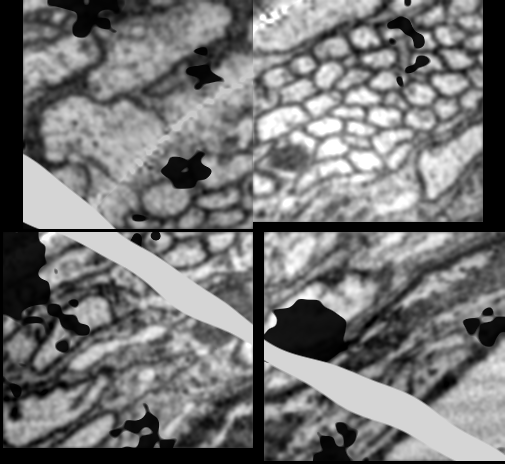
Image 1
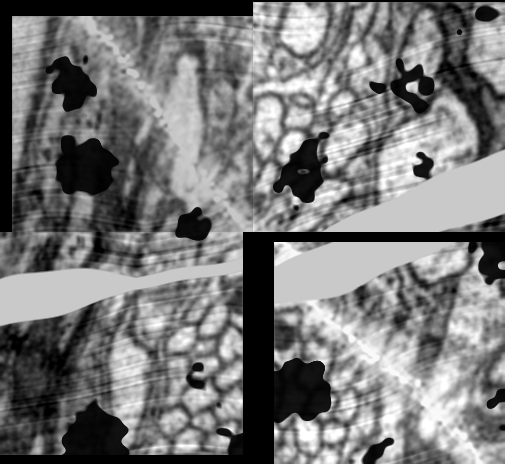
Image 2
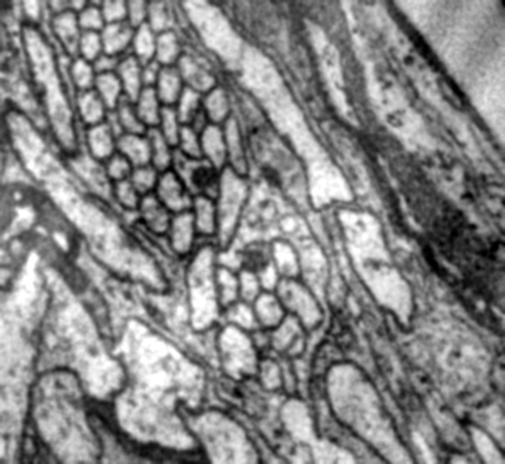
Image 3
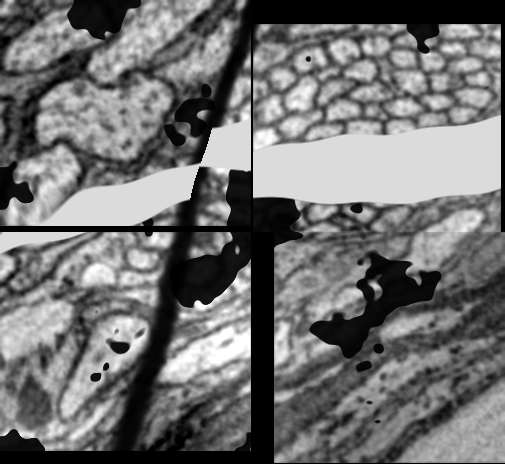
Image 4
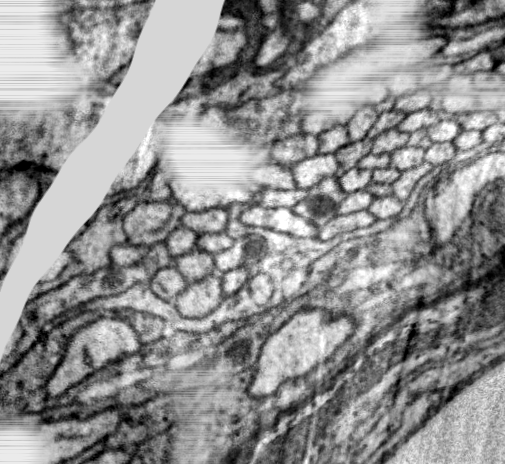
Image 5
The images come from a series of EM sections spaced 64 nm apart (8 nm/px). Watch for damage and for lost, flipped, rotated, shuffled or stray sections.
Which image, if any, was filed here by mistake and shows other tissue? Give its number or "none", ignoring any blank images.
none

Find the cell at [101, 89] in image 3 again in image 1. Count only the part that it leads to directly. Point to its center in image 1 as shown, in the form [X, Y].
[376, 61]

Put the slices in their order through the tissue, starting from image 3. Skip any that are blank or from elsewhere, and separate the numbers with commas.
3, 4, 2, 5, 1

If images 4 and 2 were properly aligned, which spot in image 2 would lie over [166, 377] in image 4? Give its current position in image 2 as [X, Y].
[198, 46]

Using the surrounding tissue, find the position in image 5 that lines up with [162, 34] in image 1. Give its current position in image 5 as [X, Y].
[118, 26]

